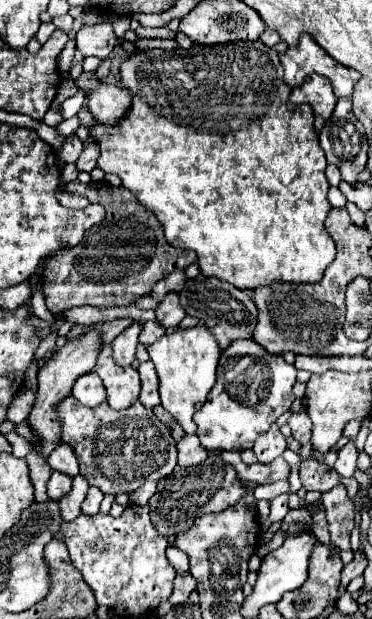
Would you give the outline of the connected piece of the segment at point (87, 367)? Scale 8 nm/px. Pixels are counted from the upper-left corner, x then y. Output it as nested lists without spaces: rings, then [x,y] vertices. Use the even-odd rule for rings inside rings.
[[[87,332],[85,336],[81,336],[79,340],[75,342],[67,342],[67,346],[53,358],[49,360],[41,370],[39,370],[39,390],[37,390],[37,402],[29,414],[29,424],[31,428],[35,430],[35,434],[39,436],[39,442],[41,442],[41,452],[45,456],[49,456],[53,452],[53,448],[57,446],[59,438],[61,438],[61,430],[59,430],[59,424],[57,424],[57,416],[55,416],[55,406],[67,398],[71,394],[71,388],[75,384],[75,380],[79,376],[83,376],[85,372],[91,372],[93,366],[95,366],[95,360],[97,360],[97,354],[99,354],[99,348],[101,348],[101,340],[99,340],[99,334],[97,332]],[[47,436],[51,436],[51,440],[45,440]]]

